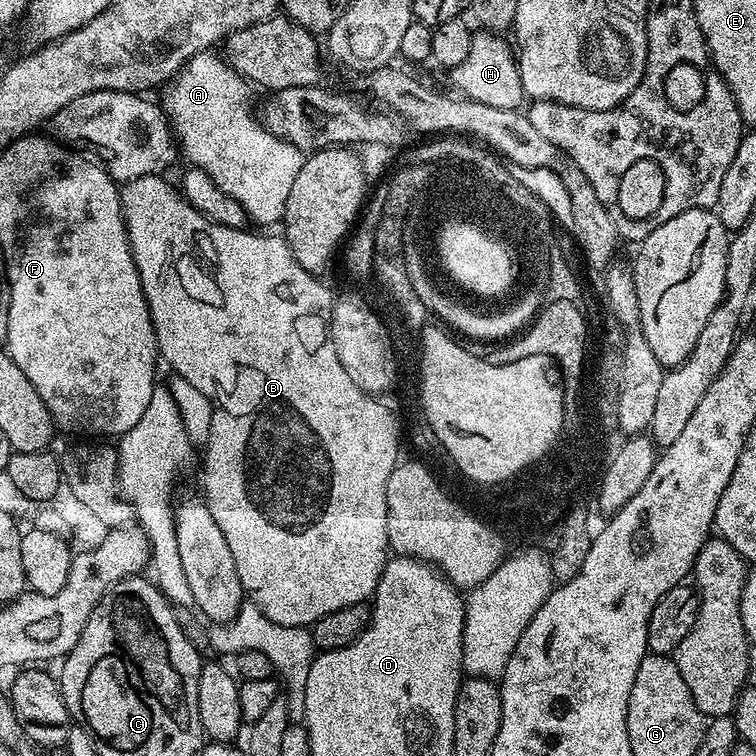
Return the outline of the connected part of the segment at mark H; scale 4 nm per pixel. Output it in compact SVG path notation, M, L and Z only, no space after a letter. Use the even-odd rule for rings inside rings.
M480 30L472 37L470 54L466 62L451 69L452 84L461 97L488 106L501 107L502 110L519 109L525 103L524 87L520 77L520 66L513 45L503 40L504 36ZM522 103L522 104L520 104Z

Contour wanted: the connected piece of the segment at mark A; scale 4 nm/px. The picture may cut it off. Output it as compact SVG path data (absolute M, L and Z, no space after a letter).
M209 50L200 52L194 58L190 58L188 63L176 73L174 79L163 89L164 100L162 99L162 107L168 119L172 121L172 127L175 130L178 139L178 148L189 161L187 162L191 167L201 168L206 174L210 174L210 178L214 178L214 182L222 190L226 190L226 194L230 194L230 198L234 198L234 202L238 202L245 213L247 213L251 223L256 224L277 224L279 225L284 218L284 211L286 210L286 198L289 197L290 190L293 187L294 178L297 177L298 172L302 169L306 159L305 153L301 152L299 148L294 147L289 140L280 140L270 130L264 127L263 123L254 115L254 108L252 112L252 100L248 97L248 88L250 89L249 81L245 80L243 76L239 76L234 69L228 65L227 59L223 55L217 54L215 51Z

